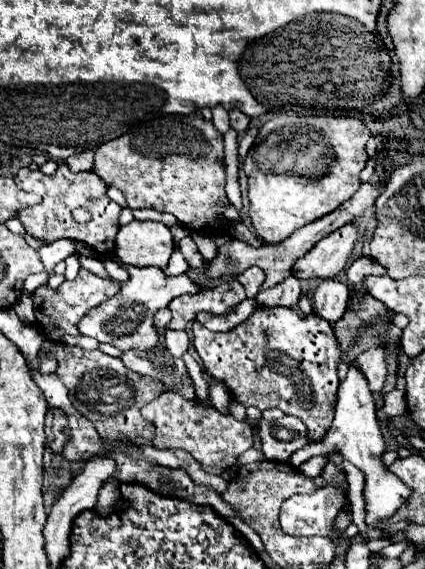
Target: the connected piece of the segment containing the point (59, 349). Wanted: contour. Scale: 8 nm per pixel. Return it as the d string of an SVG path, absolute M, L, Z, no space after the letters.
M58 343L52 349L52 355L58 359L56 375L68 387L74 407L96 425L96 431L102 439L126 441L142 437L146 441L152 441L156 429L150 421L142 417L140 409L166 391L162 381L138 375L136 371L124 367L118 357L110 357L98 349L84 351L80 347Z

